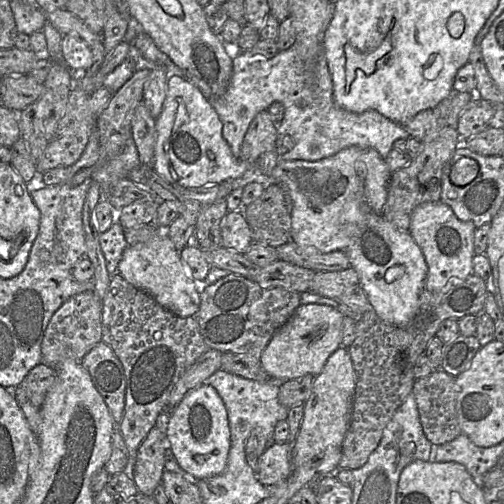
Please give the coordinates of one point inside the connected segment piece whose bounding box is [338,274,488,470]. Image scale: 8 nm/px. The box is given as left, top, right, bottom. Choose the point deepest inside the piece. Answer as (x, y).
(383, 355)

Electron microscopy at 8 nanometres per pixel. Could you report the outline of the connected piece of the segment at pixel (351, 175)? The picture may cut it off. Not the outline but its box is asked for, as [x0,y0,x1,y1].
[271,147,392,253]

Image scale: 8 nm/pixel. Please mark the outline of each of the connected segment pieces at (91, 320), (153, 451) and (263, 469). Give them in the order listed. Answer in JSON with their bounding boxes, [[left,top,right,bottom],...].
[[41,290,103,366],[131,428,169,496],[257,442,292,486]]

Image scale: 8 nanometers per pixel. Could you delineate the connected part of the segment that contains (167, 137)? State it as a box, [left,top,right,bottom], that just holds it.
[154,75,255,188]

